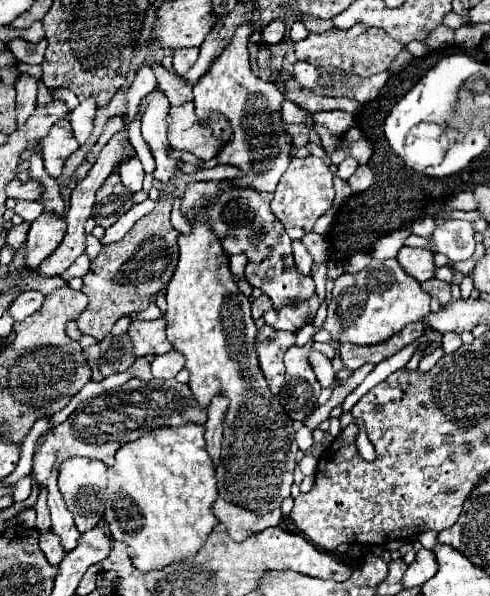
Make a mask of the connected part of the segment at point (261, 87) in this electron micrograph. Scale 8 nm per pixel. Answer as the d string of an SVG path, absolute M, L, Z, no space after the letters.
M243 24L243 28L235 32L231 44L223 50L223 56L215 60L211 72L207 72L207 76L203 76L203 80L193 86L193 102L195 112L203 124L213 112L223 114L231 124L231 138L219 148L215 156L217 164L231 164L243 172L239 178L233 178L229 182L233 186L247 186L259 192L275 192L279 178L293 158L293 138L285 132L281 120L283 94L273 82L255 76L249 66L249 36L251 26Z

